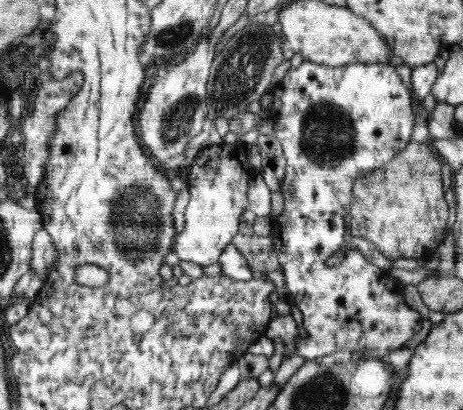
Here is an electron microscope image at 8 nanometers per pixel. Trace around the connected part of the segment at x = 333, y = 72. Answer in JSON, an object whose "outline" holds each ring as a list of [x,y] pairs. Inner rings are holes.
{"outline":[[[303,60],[299,67],[290,69],[285,74],[285,77],[281,79],[281,83],[275,83],[273,85],[272,96],[273,103],[269,107],[270,120],[274,125],[277,140],[281,143],[281,148],[283,148],[286,167],[283,185],[281,185],[283,213],[273,219],[270,237],[273,240],[275,252],[277,252],[280,269],[285,277],[287,287],[287,298],[285,301],[290,307],[298,307],[303,315],[301,329],[305,329],[305,339],[301,339],[298,343],[297,354],[305,358],[306,361],[315,360],[317,357],[329,356],[329,353],[335,352],[359,352],[361,355],[365,354],[370,357],[381,358],[387,356],[390,352],[404,348],[406,343],[421,329],[423,316],[405,302],[403,295],[404,285],[391,277],[388,270],[371,264],[357,249],[347,249],[345,247],[346,221],[343,219],[351,211],[350,205],[353,199],[352,189],[355,180],[359,176],[363,176],[366,172],[379,169],[385,162],[392,160],[410,143],[413,125],[415,125],[415,111],[413,111],[413,100],[411,100],[409,89],[405,86],[399,74],[397,74],[395,67],[385,63],[351,63],[351,65],[345,65],[345,67],[333,67]],[[335,253],[341,253],[341,263],[335,266],[327,265],[327,259],[333,257]]]}

